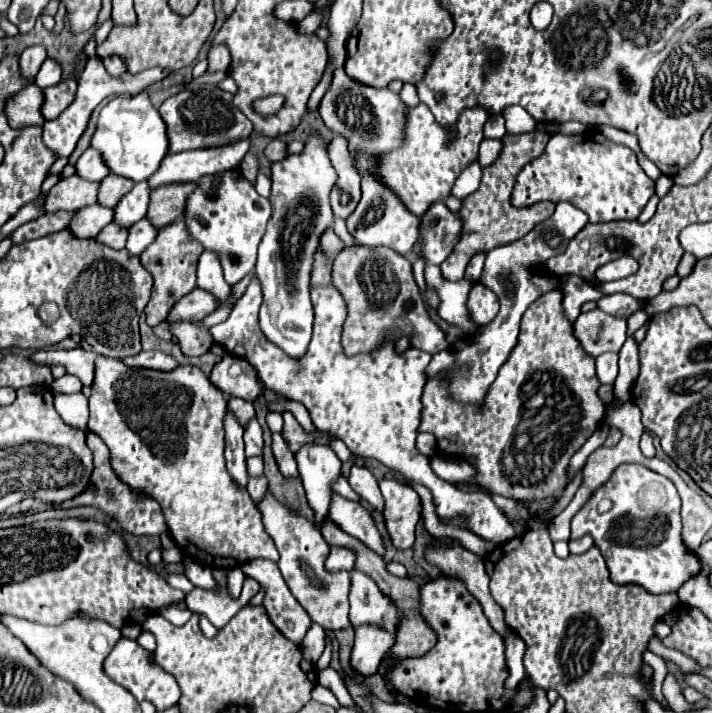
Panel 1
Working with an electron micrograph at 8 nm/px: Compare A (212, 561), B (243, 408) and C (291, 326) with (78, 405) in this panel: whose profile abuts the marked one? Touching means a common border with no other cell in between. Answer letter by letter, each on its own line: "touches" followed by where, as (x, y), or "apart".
A: touches (89, 415)
B: apart
C: apart

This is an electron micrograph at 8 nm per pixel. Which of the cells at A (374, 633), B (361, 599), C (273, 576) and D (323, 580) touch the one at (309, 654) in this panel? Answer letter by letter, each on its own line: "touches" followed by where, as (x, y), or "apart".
A: apart
B: apart
C: touches (305, 634)
D: touches (319, 624)

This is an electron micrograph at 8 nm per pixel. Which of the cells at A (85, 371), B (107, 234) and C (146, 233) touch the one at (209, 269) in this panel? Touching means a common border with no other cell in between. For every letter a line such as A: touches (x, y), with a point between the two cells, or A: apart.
A: apart
B: apart
C: apart

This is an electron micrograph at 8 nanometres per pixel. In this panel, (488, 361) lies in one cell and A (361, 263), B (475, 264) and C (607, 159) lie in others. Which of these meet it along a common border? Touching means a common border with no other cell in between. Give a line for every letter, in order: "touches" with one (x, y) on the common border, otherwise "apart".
A: touches (441, 350)
B: touches (483, 266)
C: touches (575, 206)

